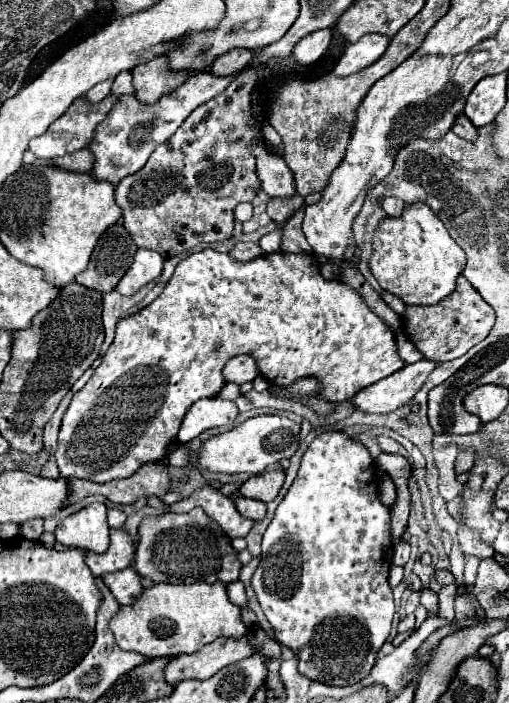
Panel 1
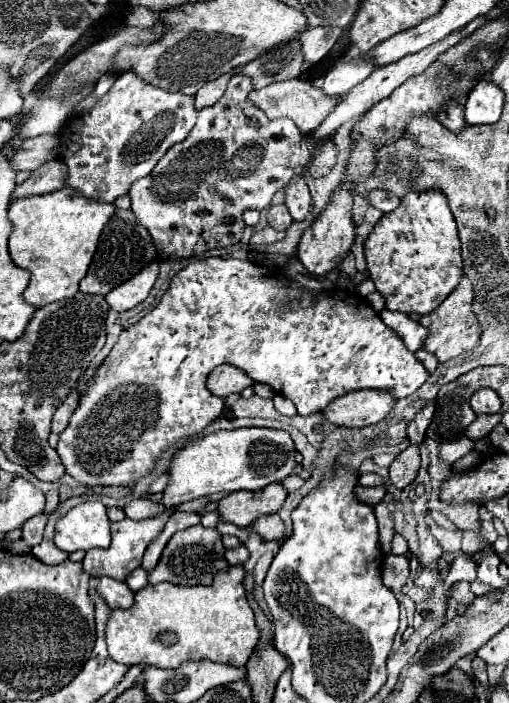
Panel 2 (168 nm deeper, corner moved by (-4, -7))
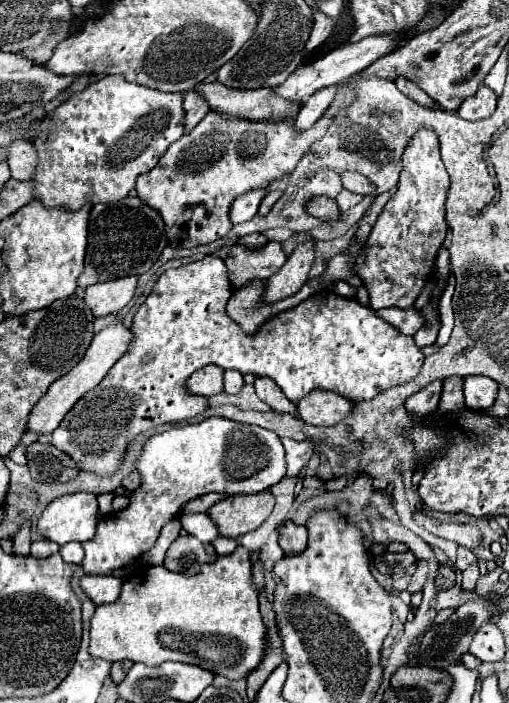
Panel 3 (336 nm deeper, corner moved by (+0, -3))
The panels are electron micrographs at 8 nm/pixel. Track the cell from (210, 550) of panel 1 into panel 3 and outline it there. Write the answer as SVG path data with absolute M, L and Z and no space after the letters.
M180 534L178 540L174 540L174 544L168 548L164 566L172 572L194 576L198 574L202 564L214 560L216 560L216 552L210 544L202 544L198 538L190 534Z

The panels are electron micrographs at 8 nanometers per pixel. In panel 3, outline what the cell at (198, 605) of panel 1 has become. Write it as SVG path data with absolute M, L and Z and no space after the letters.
M238 544L236 550L232 554L226 554L226 556L218 556L216 562L210 562L206 566L200 568L198 574L194 576L184 576L184 574L174 574L170 570L166 570L164 566L142 566L138 568L136 572L132 572L124 584L122 584L122 592L120 592L120 598L112 604L100 604L96 606L96 612L92 616L92 624L90 624L90 656L94 658L102 658L102 660L108 660L108 662L118 662L118 660L132 660L132 662L142 662L146 666L160 666L162 662L166 660L172 660L172 662L184 662L184 664L194 664L194 666L200 666L212 674L218 674L218 676L224 676L228 680L242 680L246 678L254 668L258 668L258 664L264 660L266 656L266 626L262 622L262 616L260 616L260 610L258 610L258 588L252 580L252 562L250 562L250 552Z

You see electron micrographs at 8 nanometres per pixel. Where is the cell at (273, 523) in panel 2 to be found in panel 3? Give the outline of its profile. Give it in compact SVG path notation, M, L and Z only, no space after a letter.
M286 522L280 530L280 546L286 552L286 556L296 556L306 550L308 544L308 530L306 526L298 526L294 522Z

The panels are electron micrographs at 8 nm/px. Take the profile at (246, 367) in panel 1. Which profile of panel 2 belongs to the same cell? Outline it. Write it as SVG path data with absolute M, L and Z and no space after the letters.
M222 364L222 366L214 368L214 372L210 372L206 384L208 384L212 394L216 394L220 398L226 398L232 392L242 392L244 388L252 386L254 380L250 376L246 376L246 372L242 368Z

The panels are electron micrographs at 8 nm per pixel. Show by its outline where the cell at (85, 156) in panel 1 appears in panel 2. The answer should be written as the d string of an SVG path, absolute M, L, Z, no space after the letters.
M52 160L50 164L44 164L42 168L34 170L24 184L16 186L16 190L14 190L12 196L14 196L14 198L20 198L20 196L46 194L46 192L58 190L58 188L62 188L64 182L66 182L66 172L68 172L66 162L62 162L62 160Z

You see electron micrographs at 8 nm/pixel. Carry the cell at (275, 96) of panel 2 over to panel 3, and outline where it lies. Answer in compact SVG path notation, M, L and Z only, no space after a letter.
M202 82L194 88L200 92L210 110L226 116L226 118L244 118L244 120L264 120L266 116L274 116L274 112L286 112L286 118L296 116L300 108L290 108L286 100L270 100L268 88L258 88L258 92L234 92L232 88L222 88L216 82Z

